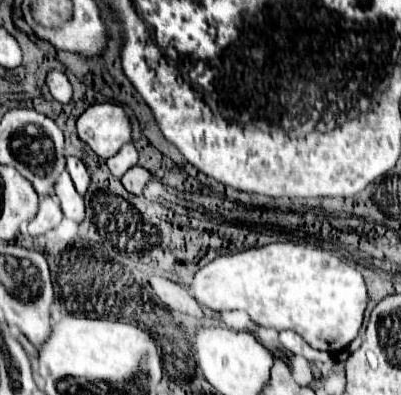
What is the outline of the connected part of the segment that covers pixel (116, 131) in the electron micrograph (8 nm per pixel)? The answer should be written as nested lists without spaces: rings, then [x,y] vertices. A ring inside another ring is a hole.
[[[112,103],[88,107],[76,125],[78,137],[102,159],[112,157],[132,137],[126,113]]]

